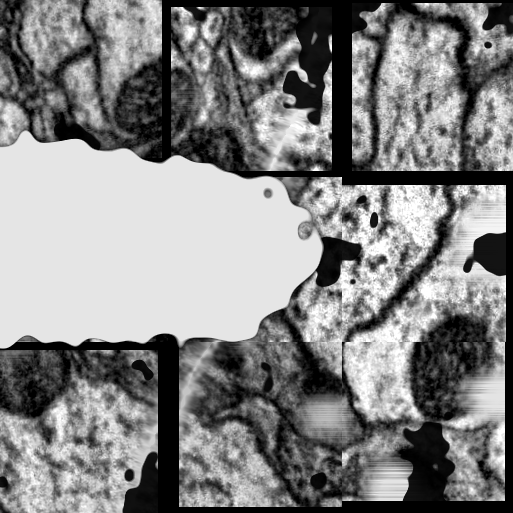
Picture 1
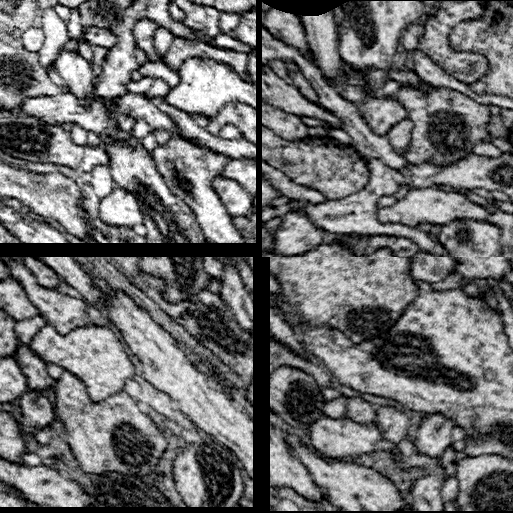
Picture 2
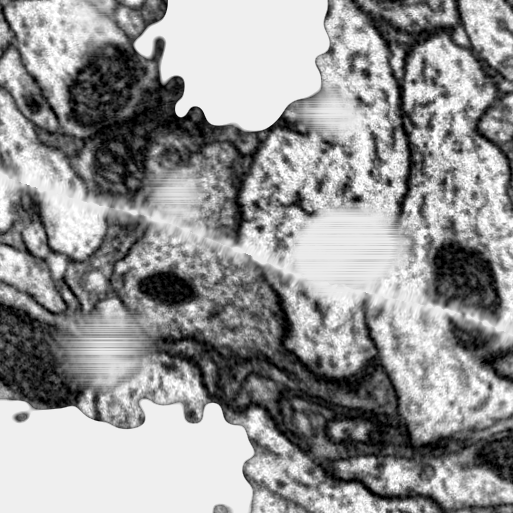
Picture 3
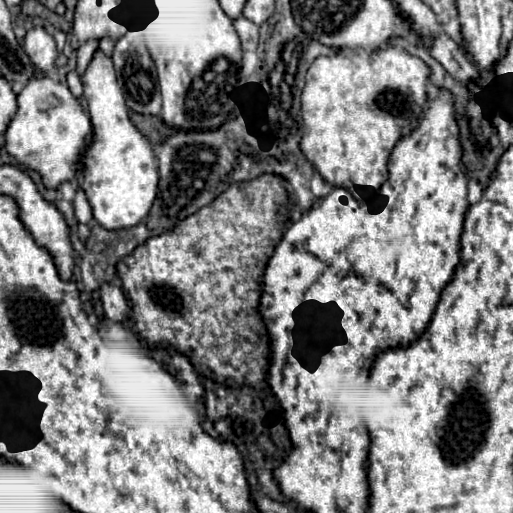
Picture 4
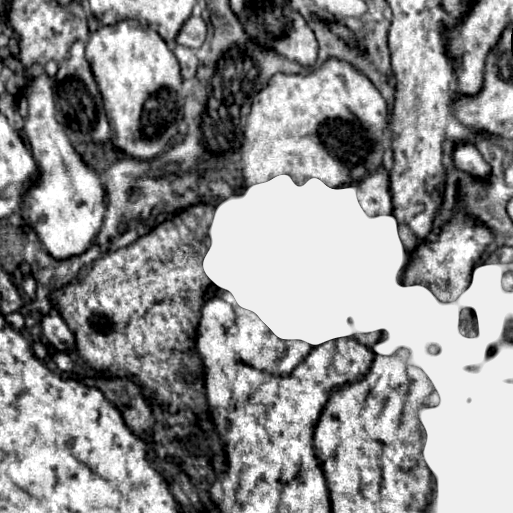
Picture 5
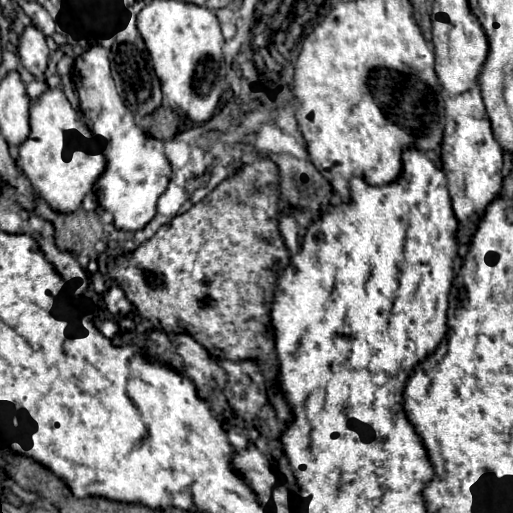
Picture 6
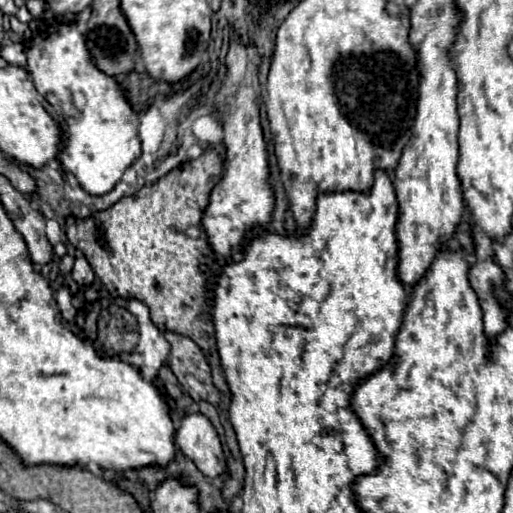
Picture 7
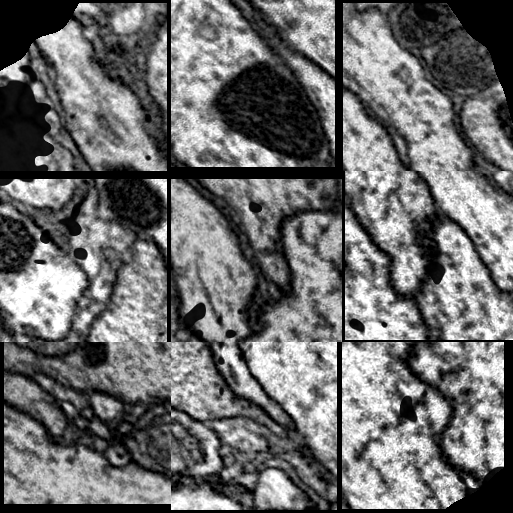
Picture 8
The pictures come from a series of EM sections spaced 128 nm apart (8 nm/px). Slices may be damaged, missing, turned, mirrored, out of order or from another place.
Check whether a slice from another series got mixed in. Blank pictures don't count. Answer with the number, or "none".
2

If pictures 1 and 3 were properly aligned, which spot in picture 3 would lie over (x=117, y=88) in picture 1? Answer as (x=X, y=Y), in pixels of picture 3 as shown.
(x=56, y=94)

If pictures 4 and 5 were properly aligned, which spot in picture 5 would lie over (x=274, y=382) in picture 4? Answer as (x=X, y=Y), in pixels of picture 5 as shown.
(x=225, y=413)

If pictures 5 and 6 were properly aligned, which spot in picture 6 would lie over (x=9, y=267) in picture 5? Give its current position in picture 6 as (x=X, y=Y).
(x=79, y=254)

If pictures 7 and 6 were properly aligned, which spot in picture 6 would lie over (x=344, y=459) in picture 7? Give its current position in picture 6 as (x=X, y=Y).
(x=402, y=468)

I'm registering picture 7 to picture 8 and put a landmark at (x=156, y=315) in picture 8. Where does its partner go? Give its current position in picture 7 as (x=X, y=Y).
(x=173, y=208)

